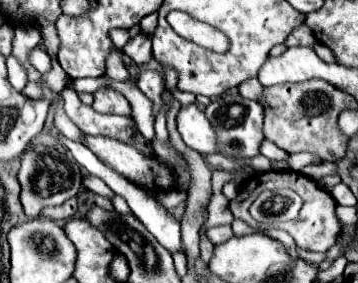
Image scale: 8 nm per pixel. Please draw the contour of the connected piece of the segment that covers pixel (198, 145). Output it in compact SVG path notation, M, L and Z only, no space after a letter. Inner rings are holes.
M189 104L179 110L177 130L189 148L201 154L217 152L217 140L215 140L213 126L209 124L209 120L205 118L203 110L199 110L197 104Z

